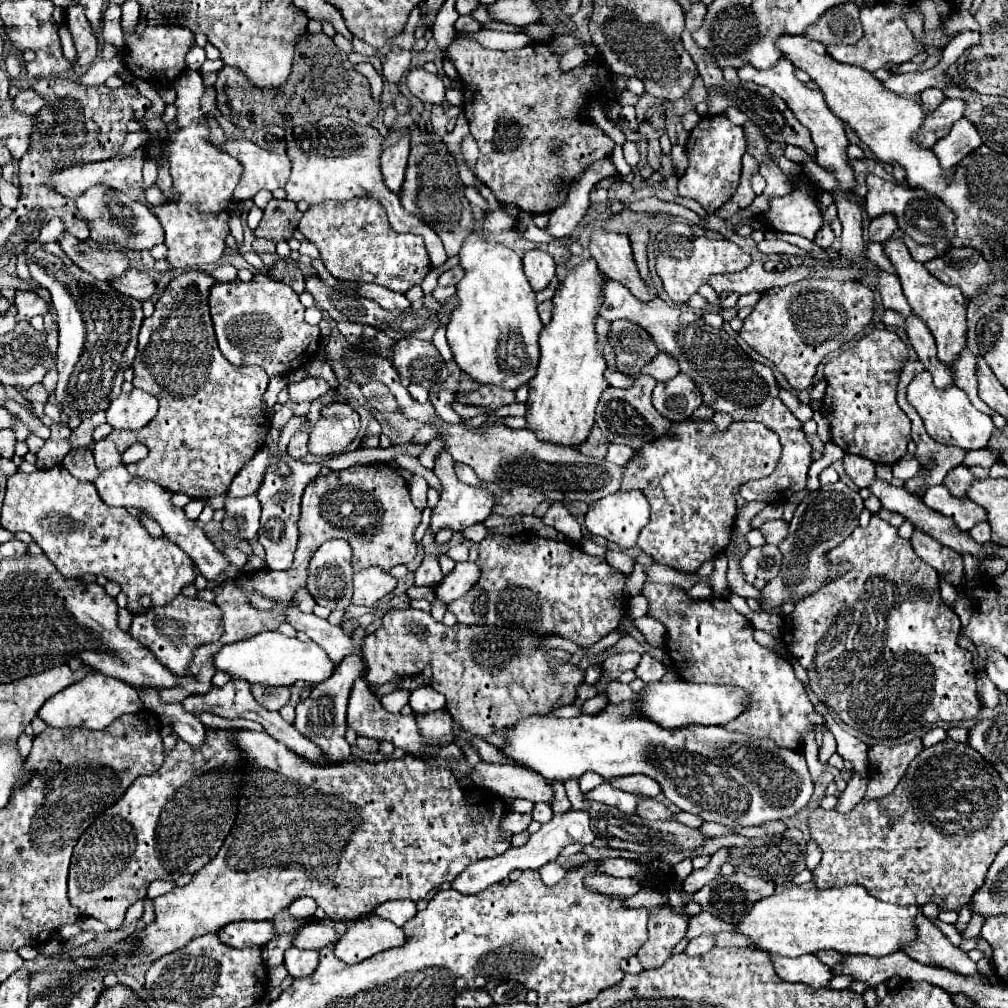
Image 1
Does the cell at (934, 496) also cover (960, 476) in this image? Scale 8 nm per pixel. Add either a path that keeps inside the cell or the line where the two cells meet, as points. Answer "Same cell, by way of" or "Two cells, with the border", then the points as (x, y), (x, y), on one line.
Two cells, with the border (943, 484), (944, 486), (947, 486), (947, 489), (951, 492), (951, 495), (959, 497), (959, 499), (967, 498)

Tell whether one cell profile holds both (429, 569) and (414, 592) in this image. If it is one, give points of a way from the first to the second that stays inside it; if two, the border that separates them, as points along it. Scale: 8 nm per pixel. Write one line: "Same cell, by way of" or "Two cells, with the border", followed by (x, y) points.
Two cells, with the border (415, 585), (434, 588)

